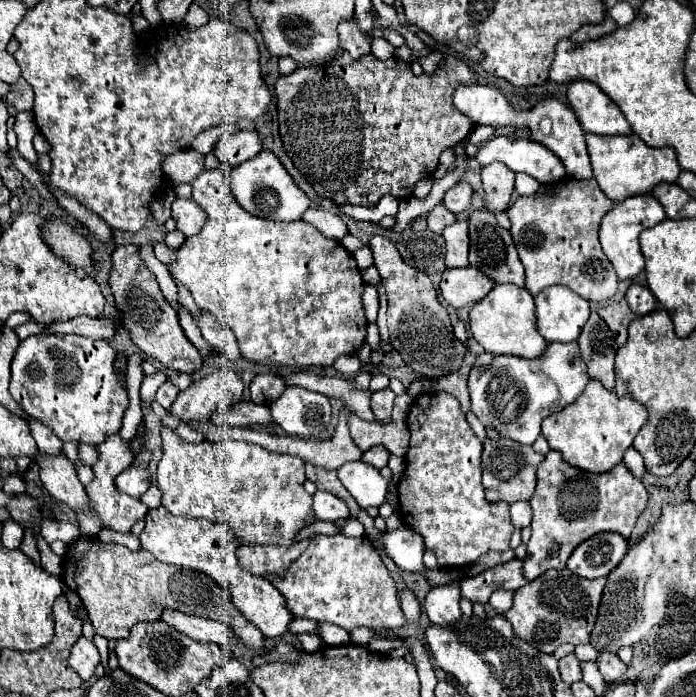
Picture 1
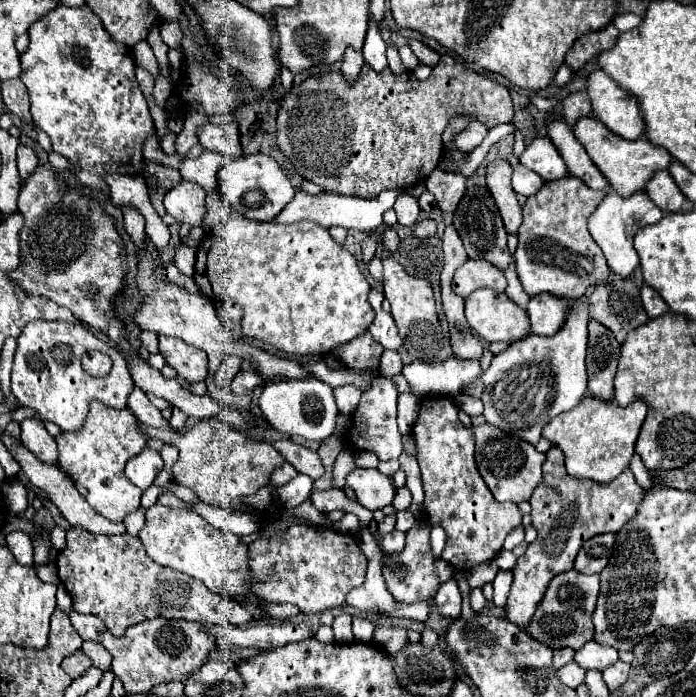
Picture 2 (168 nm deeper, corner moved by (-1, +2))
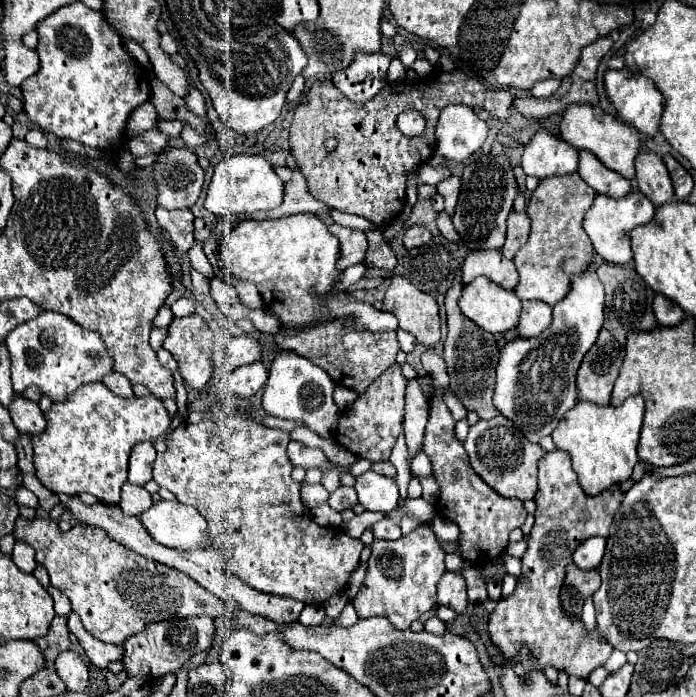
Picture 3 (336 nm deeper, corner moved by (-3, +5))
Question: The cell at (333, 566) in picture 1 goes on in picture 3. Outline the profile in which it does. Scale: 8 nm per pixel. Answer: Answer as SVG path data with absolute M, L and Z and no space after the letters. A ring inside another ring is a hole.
M218 404L208 410L210 416L200 424L176 426L166 434L166 452L154 462L154 480L168 488L182 504L194 506L208 522L208 532L216 548L232 548L228 572L246 582L250 588L294 598L306 604L322 604L332 594L342 592L356 572L364 544L350 538L344 530L320 526L310 520L300 496L300 484L292 480L292 464L288 462L286 446L288 432L266 428L256 420L246 418L232 406Z

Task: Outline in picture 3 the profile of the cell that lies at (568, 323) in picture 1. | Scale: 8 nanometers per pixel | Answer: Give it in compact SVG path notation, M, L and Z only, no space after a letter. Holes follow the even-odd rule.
M536 300L522 302L522 314L516 326L522 338L534 338L550 324L552 324L552 308L546 302L536 302Z

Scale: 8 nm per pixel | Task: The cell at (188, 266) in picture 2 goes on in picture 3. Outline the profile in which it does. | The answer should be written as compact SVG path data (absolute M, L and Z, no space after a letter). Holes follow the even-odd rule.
M156 208L156 220L162 230L168 232L170 240L180 252L188 252L194 242L194 226L192 226L192 212L190 210L166 210Z

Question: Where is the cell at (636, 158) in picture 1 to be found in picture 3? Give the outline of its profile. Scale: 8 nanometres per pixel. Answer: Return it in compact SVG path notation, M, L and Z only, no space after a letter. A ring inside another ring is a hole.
M572 104L564 110L564 118L560 122L560 138L566 140L574 148L584 148L592 152L606 168L618 172L620 176L634 180L636 178L636 156L644 148L642 134L636 132L632 126L622 124L612 114L602 112L598 106L592 104Z

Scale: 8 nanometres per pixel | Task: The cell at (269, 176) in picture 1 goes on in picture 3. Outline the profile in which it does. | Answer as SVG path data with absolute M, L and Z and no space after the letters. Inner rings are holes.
M238 154L224 158L216 166L204 206L214 216L230 216L240 212L276 210L282 202L284 202L284 182L276 174L274 166L260 154Z

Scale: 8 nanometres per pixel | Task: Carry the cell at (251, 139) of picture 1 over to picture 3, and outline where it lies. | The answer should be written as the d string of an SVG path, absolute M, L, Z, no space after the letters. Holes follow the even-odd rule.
M160 120L158 122L158 130L164 132L164 134L168 134L168 136L174 136L174 138L178 138L182 134L184 126L186 124L180 122L180 120Z

